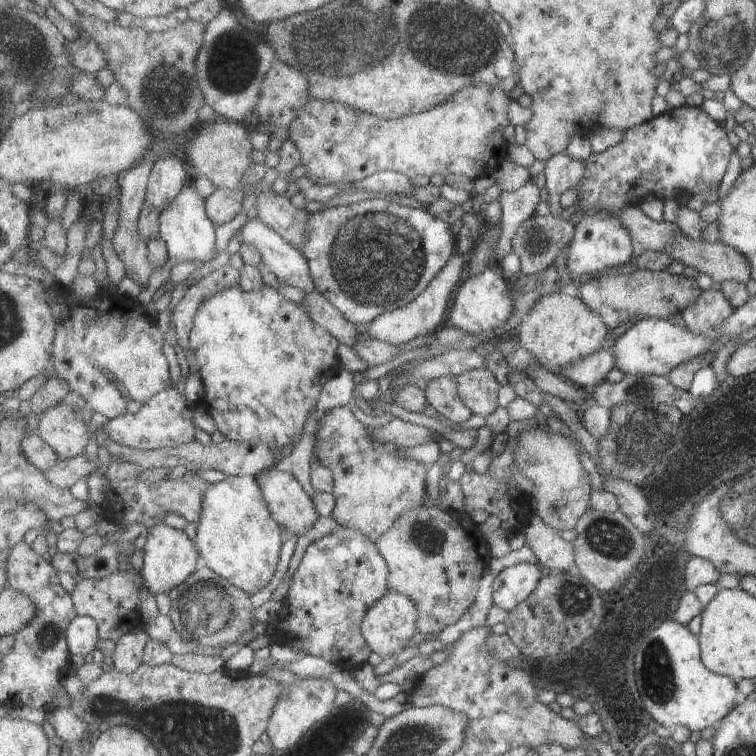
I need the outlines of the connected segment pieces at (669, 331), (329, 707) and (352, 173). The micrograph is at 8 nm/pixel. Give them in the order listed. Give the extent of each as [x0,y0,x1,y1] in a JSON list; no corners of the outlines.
[[612,317,717,375],[256,656,339,750],[290,85,514,186]]

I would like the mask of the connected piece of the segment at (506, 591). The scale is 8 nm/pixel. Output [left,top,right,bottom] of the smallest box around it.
[494,562,546,612]

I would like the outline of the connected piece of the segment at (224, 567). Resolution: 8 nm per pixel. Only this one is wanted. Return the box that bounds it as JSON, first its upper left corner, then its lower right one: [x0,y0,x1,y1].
[197,476,284,594]

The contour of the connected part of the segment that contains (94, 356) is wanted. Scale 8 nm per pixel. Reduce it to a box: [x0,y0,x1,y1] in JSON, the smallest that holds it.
[50,279,174,420]

